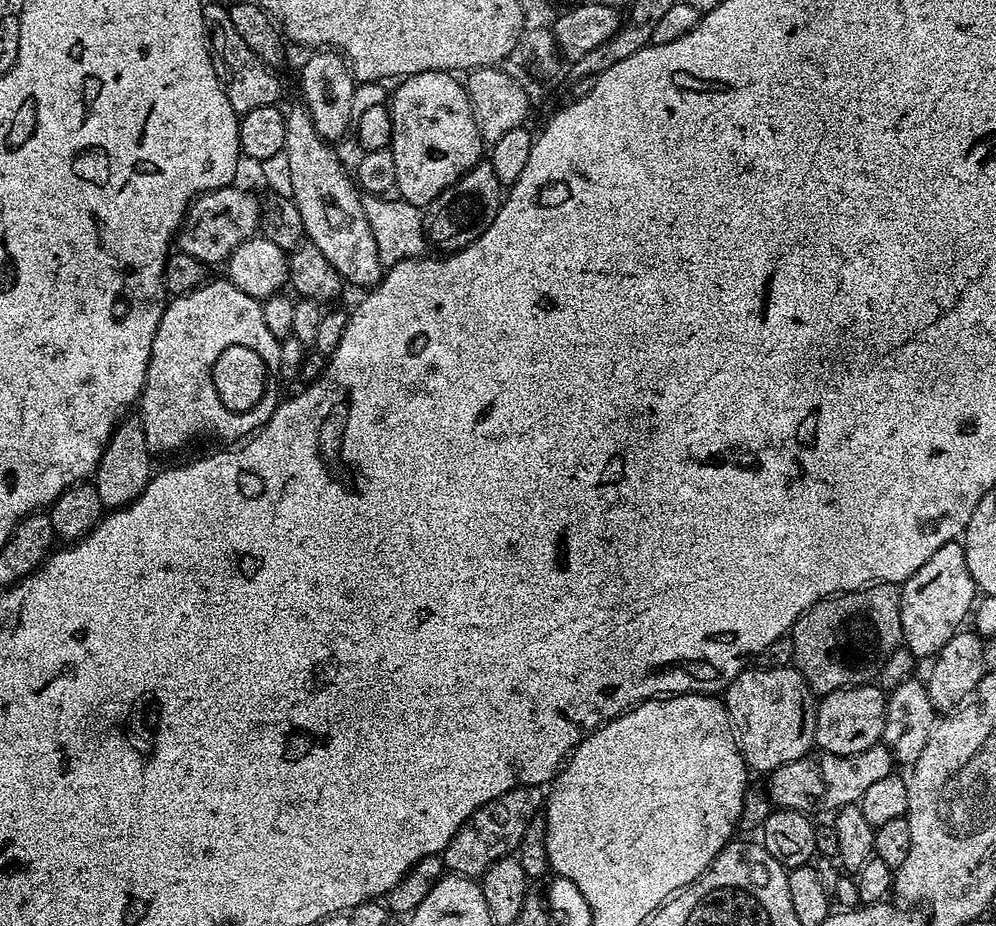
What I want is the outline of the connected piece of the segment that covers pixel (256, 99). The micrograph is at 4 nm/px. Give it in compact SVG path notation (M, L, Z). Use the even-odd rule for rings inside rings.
M223 3L204 4L204 27L208 34L212 65L224 88L226 98L230 98L230 106L234 106L236 113L243 114L250 110L258 110L258 106L276 104L280 96L280 80L276 77L279 75L273 69L267 68L262 58L258 58L258 54L254 54L254 50L246 46L242 34L234 30L234 22L230 22L230 14Z

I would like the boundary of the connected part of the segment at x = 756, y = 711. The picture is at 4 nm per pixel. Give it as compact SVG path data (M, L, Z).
M755 666L745 667L743 672L730 682L722 699L728 707L728 716L732 719L732 727L736 733L736 745L744 763L753 773L770 774L776 768L786 766L798 758L809 755L813 751L816 739L816 706L817 697L808 686L807 680L795 667L778 669L762 669Z

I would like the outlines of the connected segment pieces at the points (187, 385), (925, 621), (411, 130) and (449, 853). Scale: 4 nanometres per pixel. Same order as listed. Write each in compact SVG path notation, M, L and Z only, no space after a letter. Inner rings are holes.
M227 278L211 280L200 284L186 294L171 297L164 305L164 313L158 322L158 330L154 334L154 346L150 350L150 362L148 363L144 391L140 393L138 401L138 409L140 408L138 419L146 434L149 449L156 454L159 454L159 452L176 452L179 448L186 447L191 440L198 439L199 436L217 436L220 440L243 441L263 428L266 421L274 414L276 405L282 399L282 393L280 393L280 340L274 334L270 334L270 329L267 328L266 321L262 318L261 301L254 299L242 290L238 290L238 286L234 286L232 281Z
M951 540L938 546L938 550L934 550L928 561L900 588L903 647L917 658L936 657L942 646L946 646L946 642L950 642L950 638L963 625L960 623L967 616L969 619L977 596L976 583L966 566L963 543Z
M419 72L413 76L403 77L395 85L390 96L392 110L392 143L390 149L394 156L395 191L400 191L399 199L405 204L424 210L442 190L446 190L462 174L466 174L475 164L481 163L486 152L485 141L480 138L480 131L470 106L467 87L460 84L450 72Z
M539 787L511 788L506 794L484 804L456 831L454 838L444 847L443 867L458 876L483 877L484 871L491 864L515 853L526 826L541 811L545 800L545 793Z

